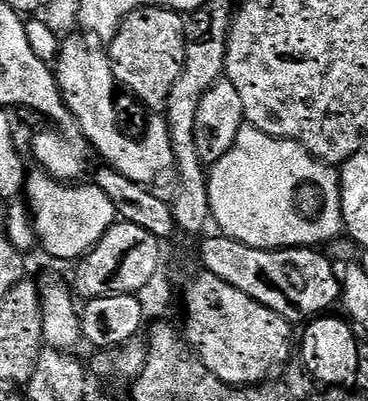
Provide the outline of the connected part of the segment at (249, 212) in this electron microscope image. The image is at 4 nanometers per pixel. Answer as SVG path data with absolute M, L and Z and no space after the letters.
M245 123L238 131L238 139L234 139L234 147L218 159L216 165L211 166L208 173L208 194L210 195L210 207L212 208L212 221L217 225L219 232L225 237L233 237L250 247L262 249L295 249L297 247L320 247L323 241L332 241L345 228L344 215L340 206L340 178L337 170L331 165L325 165L317 157L304 150L303 145L297 141L286 141L282 137L271 137L254 126Z

